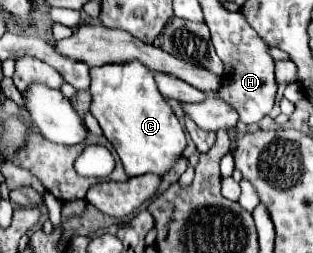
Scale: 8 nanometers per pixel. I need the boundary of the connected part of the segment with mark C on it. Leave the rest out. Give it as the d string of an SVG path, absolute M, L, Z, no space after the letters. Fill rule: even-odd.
M133 60L133 62L125 62L125 64L109 64L109 66L99 66L99 68L91 68L91 114L97 118L105 138L113 144L115 152L119 154L125 174L127 176L141 176L141 174L157 174L157 176L165 176L183 156L183 150L187 146L187 138L185 138L185 130L179 124L175 112L171 110L171 106L167 104L167 100L161 96L153 72L147 70L141 62Z

